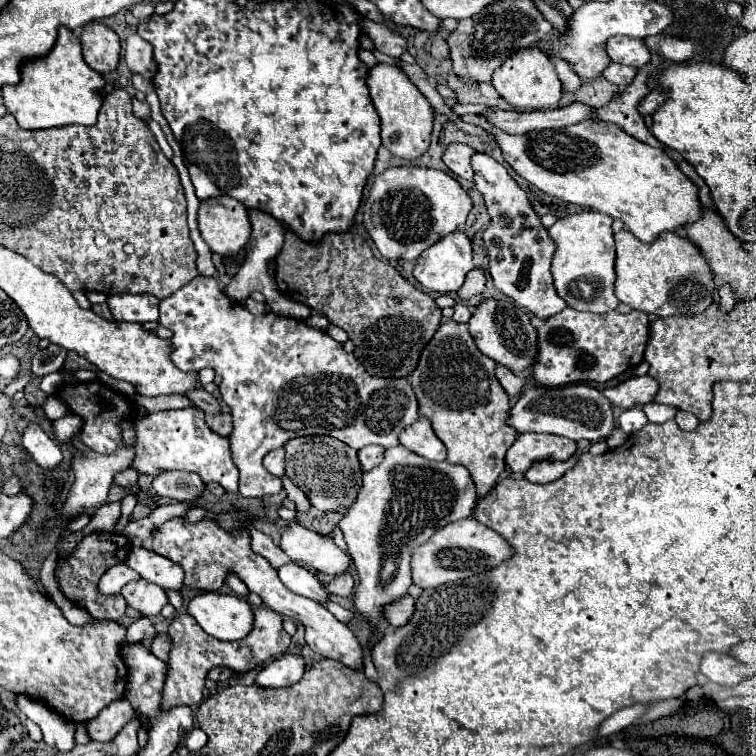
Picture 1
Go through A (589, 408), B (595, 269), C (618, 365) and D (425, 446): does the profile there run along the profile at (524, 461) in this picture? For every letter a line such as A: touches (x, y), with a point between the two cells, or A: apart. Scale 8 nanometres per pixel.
A: touches (549, 433)
B: apart
C: apart
D: apart

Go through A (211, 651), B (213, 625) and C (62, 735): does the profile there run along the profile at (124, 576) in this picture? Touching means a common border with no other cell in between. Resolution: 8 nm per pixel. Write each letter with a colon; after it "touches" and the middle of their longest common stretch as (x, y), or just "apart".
A: apart
B: apart
C: apart

